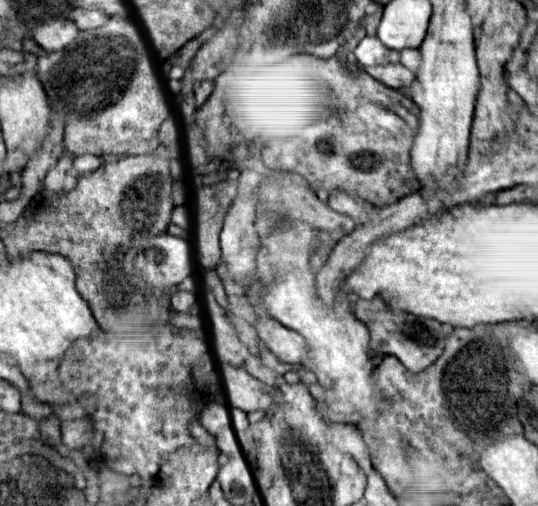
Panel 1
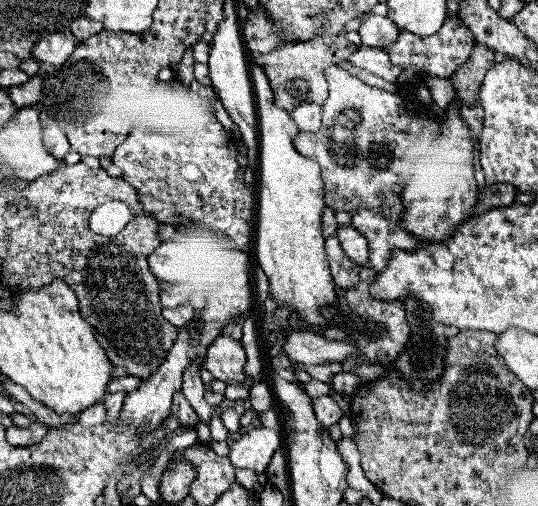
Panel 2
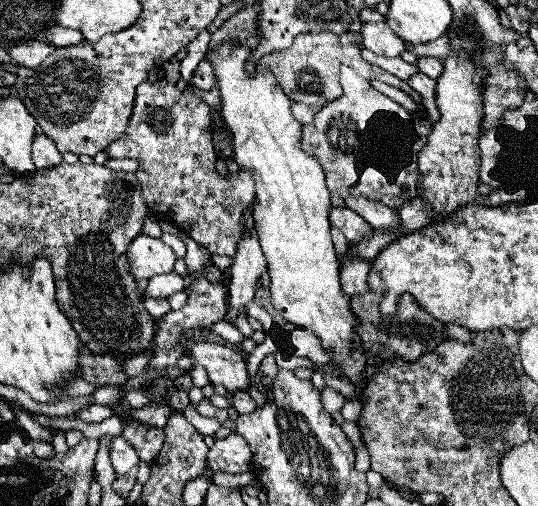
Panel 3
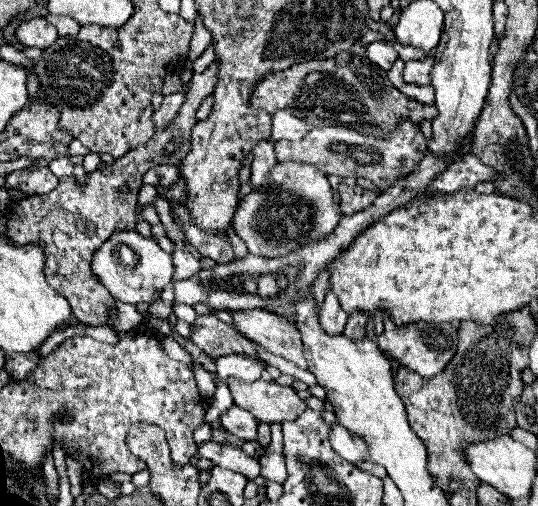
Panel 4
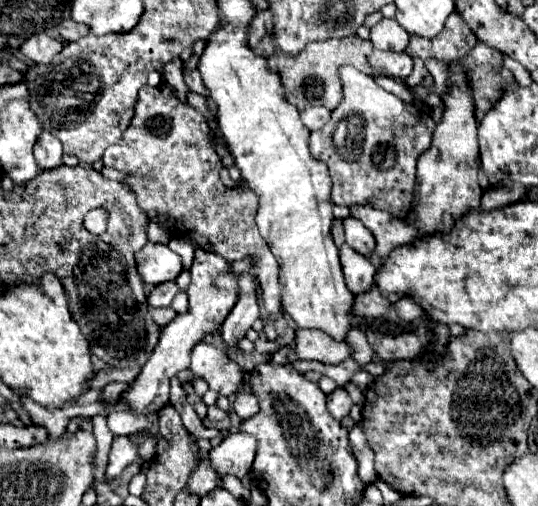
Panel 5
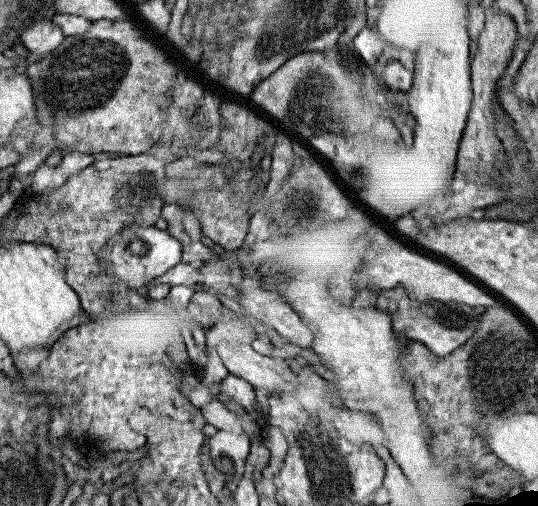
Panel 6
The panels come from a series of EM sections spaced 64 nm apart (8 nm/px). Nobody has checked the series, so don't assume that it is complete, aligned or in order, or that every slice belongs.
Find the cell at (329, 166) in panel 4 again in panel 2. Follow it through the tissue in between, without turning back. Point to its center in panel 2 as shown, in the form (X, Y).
(371, 138)

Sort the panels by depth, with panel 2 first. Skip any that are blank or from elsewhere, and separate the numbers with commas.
2, 5, 3, 1, 6, 4

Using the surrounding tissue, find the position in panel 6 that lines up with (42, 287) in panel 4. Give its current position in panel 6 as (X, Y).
(51, 280)

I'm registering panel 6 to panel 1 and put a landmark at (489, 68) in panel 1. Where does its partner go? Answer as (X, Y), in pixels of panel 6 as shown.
(483, 85)

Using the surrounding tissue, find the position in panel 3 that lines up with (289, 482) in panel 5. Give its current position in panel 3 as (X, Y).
(286, 480)

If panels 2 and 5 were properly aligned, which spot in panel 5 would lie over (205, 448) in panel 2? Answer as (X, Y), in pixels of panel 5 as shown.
(191, 450)

